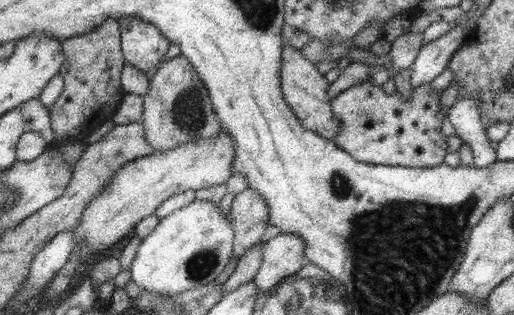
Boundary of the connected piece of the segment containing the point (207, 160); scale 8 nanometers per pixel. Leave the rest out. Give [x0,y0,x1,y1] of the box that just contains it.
[72,126,232,263]

